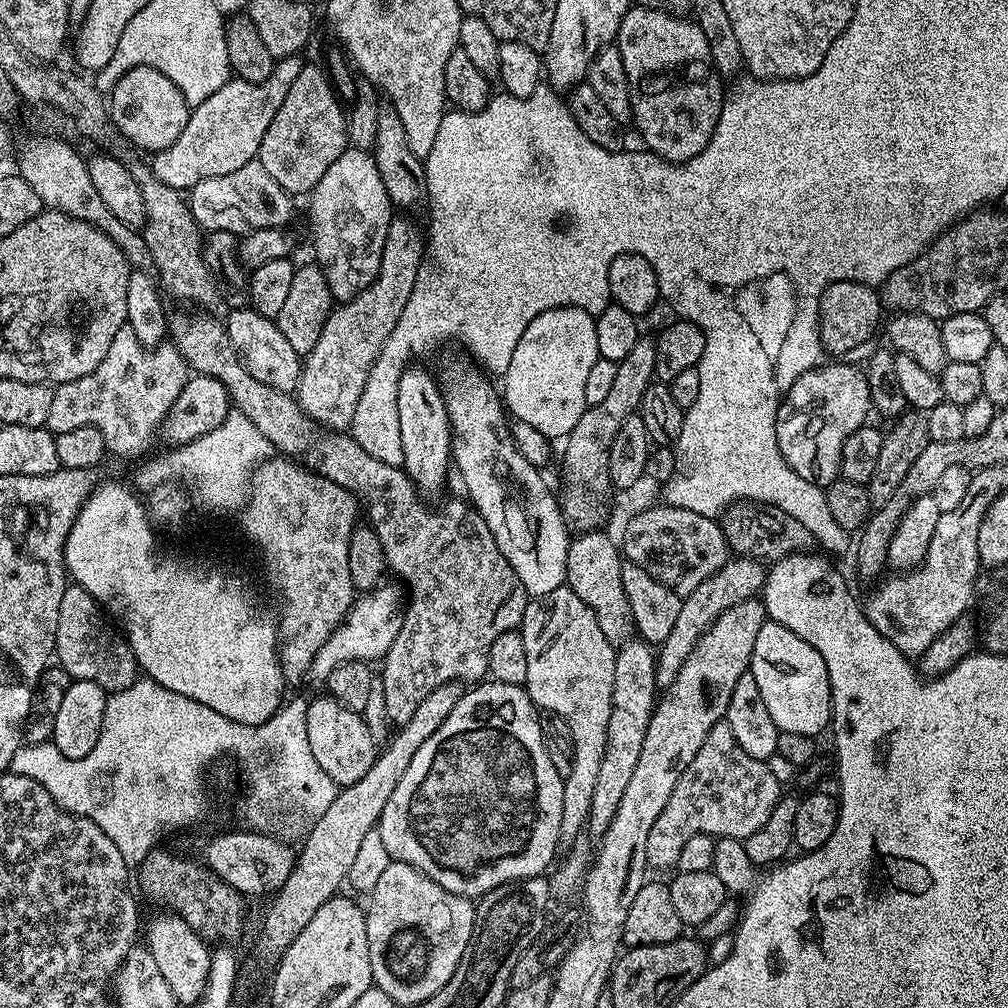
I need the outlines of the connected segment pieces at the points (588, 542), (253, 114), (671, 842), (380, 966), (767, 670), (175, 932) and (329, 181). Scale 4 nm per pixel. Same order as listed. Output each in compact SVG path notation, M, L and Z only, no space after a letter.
M604 530L577 535L569 543L566 554L566 587L574 590L574 594L578 594L578 598L582 598L582 602L586 602L586 606L590 606L594 610L594 618L598 618L598 627L602 630L602 634L606 634L606 642L610 642L613 646L627 644L637 635L634 613L630 611L630 602L626 602L626 590L622 590L622 566L624 563L617 541L615 544L604 533Z
M303 55L279 57L270 74L262 82L246 82L229 78L222 90L214 90L206 102L191 109L186 126L168 147L151 157L150 167L162 182L181 190L190 190L206 178L231 174L257 159L266 130L278 114L278 106L286 99L290 86L302 74L306 60Z
M722 719L706 734L706 742L702 742L702 750L694 754L694 762L686 766L682 778L678 778L678 786L670 794L670 802L666 802L666 810L658 814L658 822L650 826L650 838L646 838L646 854L648 863L655 868L672 868L678 862L678 854L682 854L682 846L686 846L686 838L694 838L694 834L706 834L713 838L728 836L732 840L744 841L754 834L766 818L774 810L776 801L781 799L782 786L774 778L765 761L750 758L742 746L734 738L734 730L730 730L727 719Z
M392 860L386 866L378 884L370 893L372 901L366 904L366 942L370 950L370 970L375 987L386 994L397 1006L415 1006L418 1002L426 1002L454 974L462 954L472 937L476 925L476 904L467 896L450 894L438 882L434 882L426 874L422 874L414 866L401 860Z
M765 619L762 630L758 630L758 639L754 641L754 654L750 671L754 674L754 682L758 682L758 690L762 690L762 699L766 701L766 710L770 710L770 718L774 718L774 726L778 731L789 731L819 737L819 732L829 727L832 722L832 687L826 670L826 662L810 642L802 642L794 630L786 630L778 622Z
M160 915L164 916L158 917L148 928L147 950L154 954L154 962L158 962L158 970L162 978L166 978L166 986L170 986L173 1001L177 1005L195 1006L206 990L213 953L208 952L209 945L190 926L186 926L180 916Z
M355 146L345 148L338 162L318 178L318 186L312 188L307 200L315 263L324 271L333 301L352 300L376 281L386 230L394 215L394 205L386 194L386 186L382 186L375 155Z

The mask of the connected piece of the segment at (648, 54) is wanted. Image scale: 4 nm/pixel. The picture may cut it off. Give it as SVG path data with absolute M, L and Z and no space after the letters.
M632 6L614 41L622 54L622 66L626 66L634 128L644 139L643 147L673 164L702 154L714 134L726 95L710 46L706 46L706 34L691 19L680 19L684 18L667 10Z

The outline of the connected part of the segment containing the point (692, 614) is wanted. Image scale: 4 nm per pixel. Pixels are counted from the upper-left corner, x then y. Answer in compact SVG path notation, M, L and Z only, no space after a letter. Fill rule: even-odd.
M736 556L730 558L702 586L698 586L689 596L680 601L678 618L670 629L669 636L664 639L658 648L656 661L656 679L660 682L671 682L676 679L678 670L686 662L688 655L698 646L698 638L706 634L706 630L723 614L730 606L734 606L743 600L750 600L761 595L764 587L766 568L761 561L750 556Z

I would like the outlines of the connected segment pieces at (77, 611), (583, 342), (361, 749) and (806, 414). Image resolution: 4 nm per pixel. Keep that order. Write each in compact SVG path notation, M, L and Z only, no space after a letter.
M75 582L69 583L66 594L62 594L54 656L55 659L60 659L57 660L59 667L63 668L72 680L89 680L109 693L130 686L138 678L138 665L127 639L113 627L93 596Z
M555 307L554 310L544 311L526 326L521 341L514 349L510 364L503 373L502 399L509 415L516 420L526 422L534 430L541 431L551 440L565 439L570 430L578 424L579 418L585 412L586 381L594 362L600 360L598 354L598 330L596 316L582 310L580 307Z
M321 694L309 703L306 710L306 738L310 738L310 751L318 766L338 786L358 782L375 764L378 747L371 742L373 729L368 729L365 717L359 712L343 708L327 694Z
M848 362L825 363L819 368L811 368L784 396L784 401L780 404L780 409L776 415L776 437L780 452L784 455L784 460L793 468L806 482L827 486L840 476L840 459L842 458L842 446L844 439L854 430L865 427L864 420L872 408L872 399L868 383L863 371Z

